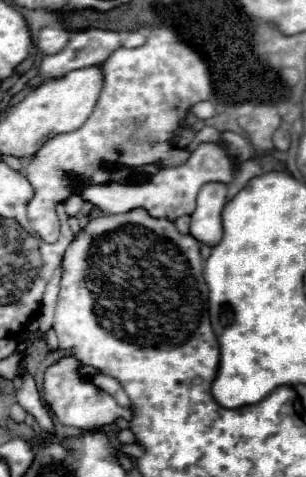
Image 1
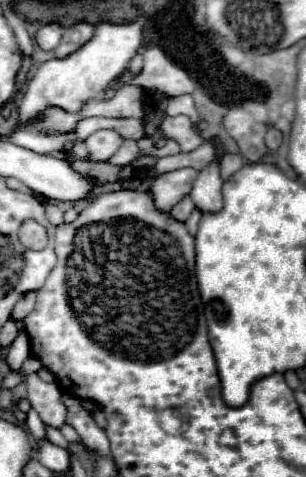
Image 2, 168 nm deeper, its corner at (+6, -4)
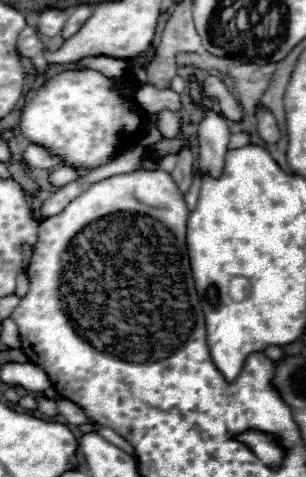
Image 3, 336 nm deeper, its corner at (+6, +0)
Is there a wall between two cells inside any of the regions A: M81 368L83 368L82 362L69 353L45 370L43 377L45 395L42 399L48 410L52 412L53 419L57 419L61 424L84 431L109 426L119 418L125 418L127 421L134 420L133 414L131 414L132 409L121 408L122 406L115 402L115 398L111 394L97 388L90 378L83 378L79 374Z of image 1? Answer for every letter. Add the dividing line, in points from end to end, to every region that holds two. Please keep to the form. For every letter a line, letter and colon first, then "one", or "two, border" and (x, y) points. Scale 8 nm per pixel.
A: one

